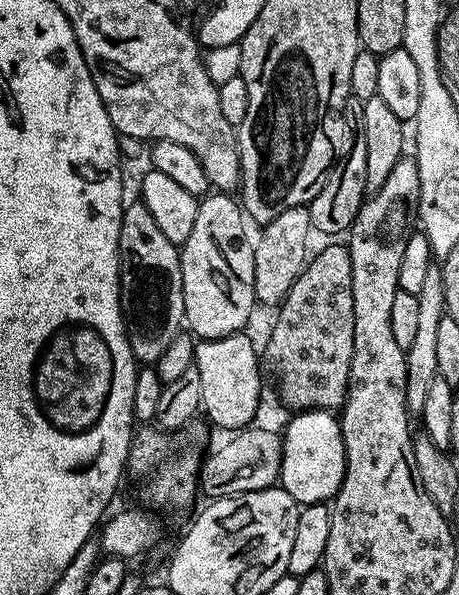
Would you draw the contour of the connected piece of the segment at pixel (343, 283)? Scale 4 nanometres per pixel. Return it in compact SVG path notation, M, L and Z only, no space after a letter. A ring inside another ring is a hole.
M337 241L330 247L325 247L317 256L310 258L303 267L300 275L291 285L286 297L280 303L277 312L277 320L273 323L273 328L269 331L269 340L265 343L265 351L263 347L263 359L273 370L273 375L277 378L277 391L281 394L281 399L290 407L290 412L300 413L303 411L319 410L336 412L343 404L347 397L347 389L349 388L349 374L351 373L351 357L353 356L353 346L355 345L355 309L353 308L353 294L351 293L351 257L349 256L348 246L337 244Z

